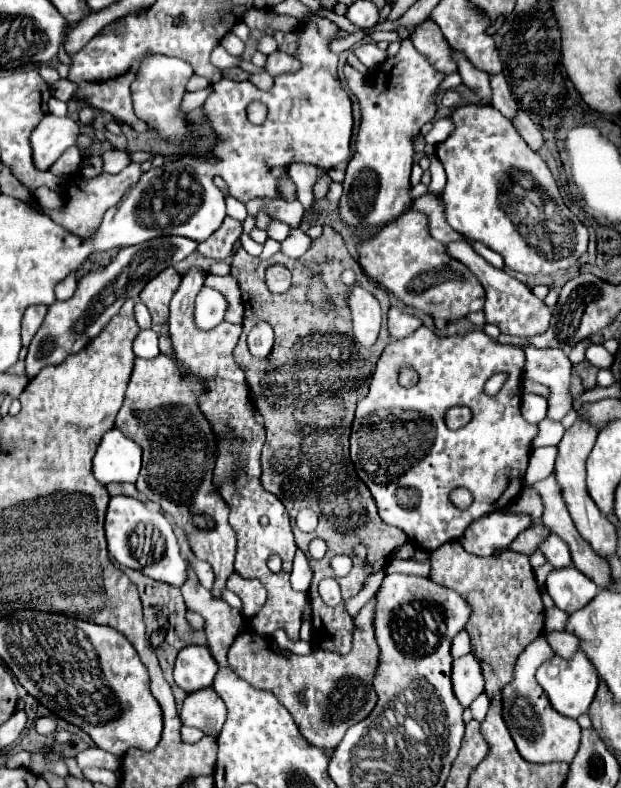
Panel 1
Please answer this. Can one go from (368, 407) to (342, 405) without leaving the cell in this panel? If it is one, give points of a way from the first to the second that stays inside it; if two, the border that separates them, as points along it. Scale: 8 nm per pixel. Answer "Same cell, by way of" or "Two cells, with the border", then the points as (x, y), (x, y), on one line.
Two cells, with the border (392, 341), (385, 346), (383, 353), (379, 356), (370, 381), (367, 397), (357, 404), (350, 435), (350, 457), (359, 478), (367, 487)

